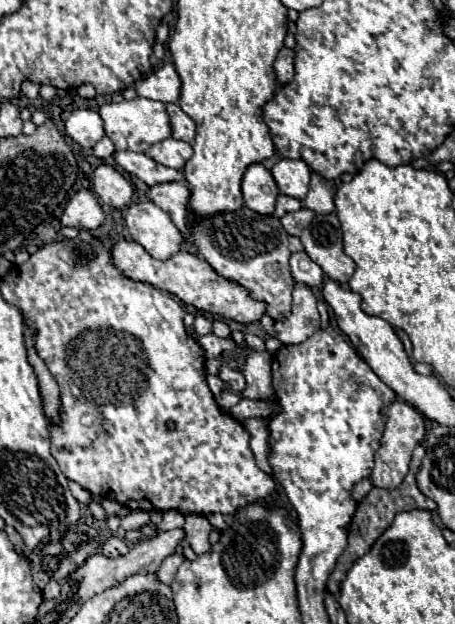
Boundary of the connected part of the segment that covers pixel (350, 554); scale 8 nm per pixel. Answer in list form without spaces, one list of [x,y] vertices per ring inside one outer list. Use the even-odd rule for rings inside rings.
[[[416,447],[414,449],[414,455],[412,455],[412,463],[410,463],[410,471],[406,475],[406,479],[396,487],[396,489],[380,489],[380,487],[374,487],[360,503],[358,503],[358,509],[352,517],[352,523],[350,523],[350,529],[348,529],[348,547],[344,549],[344,553],[340,555],[338,563],[336,563],[336,569],[330,573],[330,579],[328,579],[328,591],[332,595],[338,595],[338,585],[340,581],[346,577],[348,569],[352,567],[352,563],[362,557],[372,545],[374,541],[384,533],[384,529],[394,521],[394,515],[398,511],[412,511],[412,509],[428,509],[428,511],[436,511],[436,503],[422,495],[420,489],[416,487],[416,473],[420,469],[420,461],[424,457],[424,447]]]

